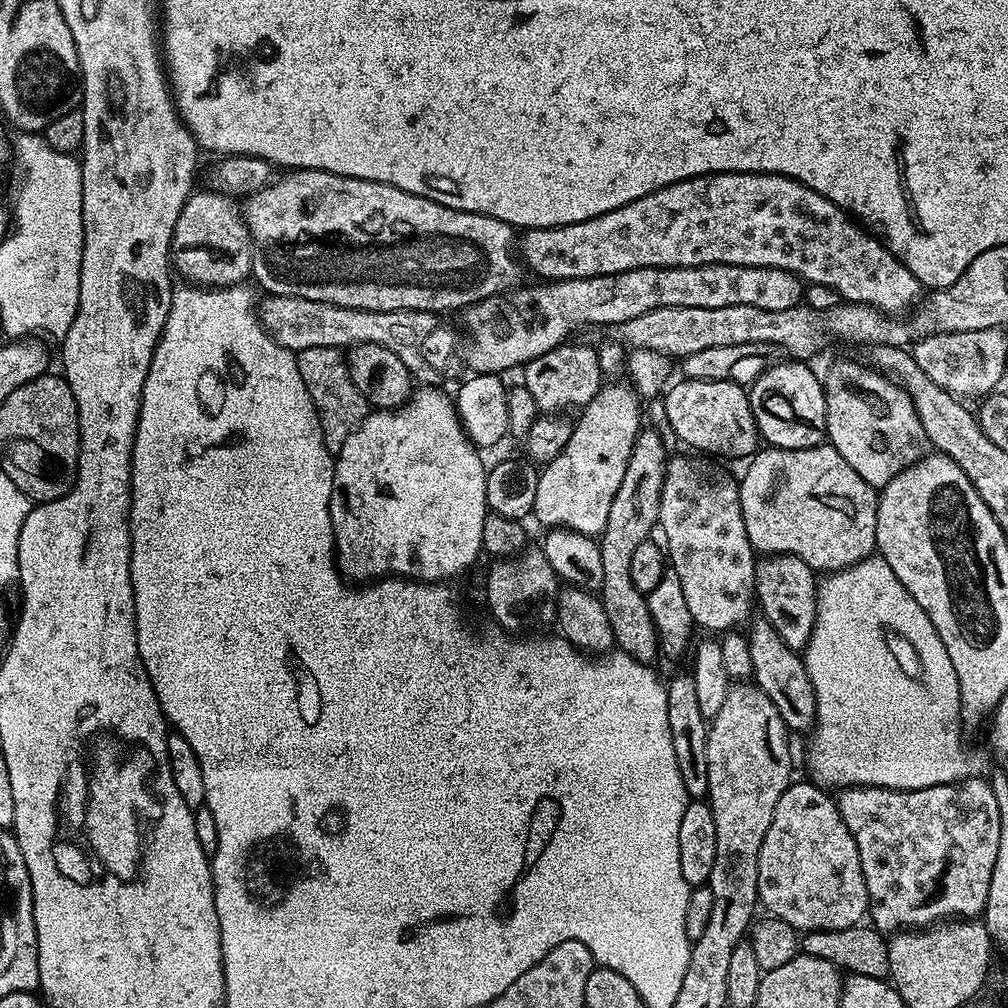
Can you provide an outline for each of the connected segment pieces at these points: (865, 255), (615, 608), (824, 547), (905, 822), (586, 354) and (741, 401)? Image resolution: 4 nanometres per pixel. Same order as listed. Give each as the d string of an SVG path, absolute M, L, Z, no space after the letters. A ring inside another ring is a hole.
M714 172L710 176L695 176L682 182L674 182L657 192L646 194L618 210L610 210L598 218L590 218L586 222L567 224L557 228L530 228L519 237L518 252L523 263L537 272L539 279L544 282L554 280L573 280L574 278L594 278L625 272L626 270L638 270L639 268L693 268L694 266L706 266L707 264L733 264L734 266L746 266L747 268L777 268L783 272L793 272L801 281L808 284L821 284L840 295L841 301L850 304L868 304L871 308L877 308L880 312L889 314L904 314L909 311L921 299L922 285L910 270L898 259L883 242L873 233L865 230L849 213L845 212L834 202L830 202L822 194L810 190L802 182L792 180L789 176L779 176L773 172Z
M641 427L630 450L629 461L626 462L622 486L618 486L614 502L610 502L610 518L606 518L606 526L598 537L602 554L602 582L598 595L604 603L606 618L610 618L615 647L645 662L652 662L658 656L660 643L650 618L647 595L640 592L630 578L630 558L634 558L634 550L638 550L638 546L642 546L642 542L653 535L652 528L654 530L657 527L664 468L669 457L670 452L664 449L663 438L652 428Z
M825 442L814 446L813 448L803 448L802 450L786 450L785 448L765 447L763 450L757 451L755 455L747 461L748 469L744 472L744 477L738 480L742 518L745 519L746 534L753 548L760 554L790 554L802 558L802 562L806 562L817 573L827 574L836 572L839 568L848 568L852 564L857 564L873 555L876 552L876 527L878 526L878 514L876 513L876 501L878 499L877 489L872 488L858 474L858 470L854 470L854 466L850 466L850 462L846 462L846 458L842 458L842 454L838 454L838 450L833 448L831 444Z
M969 778L955 784L939 784L933 788L919 788L913 792L902 792L899 788L853 786L841 788L835 793L834 799L838 814L842 818L842 822L846 822L846 826L858 846L858 858L862 862L862 878L866 882L866 894L868 895L868 916L871 927L876 931L895 934L905 930L919 930L937 922L947 921L949 918L976 918L983 913L987 904L991 874L994 871L994 860L998 853L999 810L991 783L987 779L985 781L976 779Z
M563 342L554 350L534 358L523 365L524 380L522 387L534 398L537 409L544 414L560 414L564 408L583 409L598 394L602 387L600 354L588 344L570 344ZM601 379L601 380L600 380Z
M680 378L677 381L676 385L672 384L663 393L662 401L664 400L664 416L668 419L673 434L682 443L697 448L696 452L700 454L722 452L726 456L748 458L757 451L761 443L760 431L756 429L745 385L729 380L710 382Z

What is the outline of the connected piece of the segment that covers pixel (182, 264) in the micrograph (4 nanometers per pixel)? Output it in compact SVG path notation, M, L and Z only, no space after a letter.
M211 190L193 191L178 214L178 226L172 235L172 256L175 267L185 276L185 281L206 288L229 288L232 284L245 283L252 276L252 239L241 205L233 197Z

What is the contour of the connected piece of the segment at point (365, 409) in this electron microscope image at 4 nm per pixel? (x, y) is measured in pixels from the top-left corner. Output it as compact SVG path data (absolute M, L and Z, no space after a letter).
M310 346L310 350L296 353L298 374L302 374L302 382L306 382L306 390L310 390L310 398L314 402L314 410L318 414L318 422L322 426L322 438L332 453L342 450L342 442L350 438L350 434L370 411L368 399L354 386L354 378L348 369L345 353L339 348L330 346Z

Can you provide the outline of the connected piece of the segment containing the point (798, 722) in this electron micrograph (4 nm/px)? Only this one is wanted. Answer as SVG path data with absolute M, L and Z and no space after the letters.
M763 618L753 619L747 625L746 637L753 663L751 679L756 687L770 698L770 702L774 702L774 706L778 706L778 714L782 714L782 722L789 730L807 733L816 722L816 695L801 653L786 646L778 630L774 630L774 626Z

